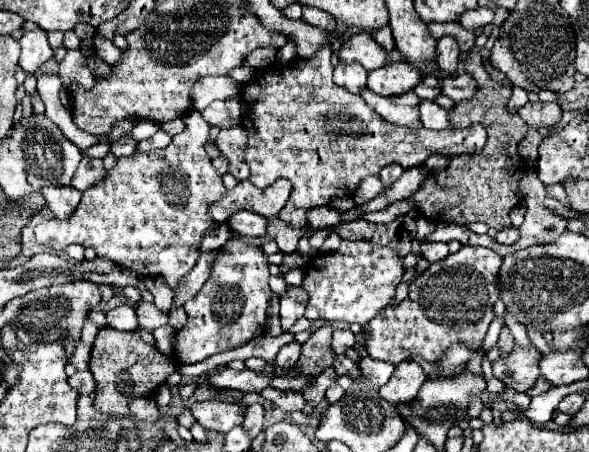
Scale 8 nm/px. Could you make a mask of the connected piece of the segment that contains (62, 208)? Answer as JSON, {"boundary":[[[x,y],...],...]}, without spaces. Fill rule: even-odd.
{"boundary":[[[44,186],[42,194],[56,218],[68,218],[82,198],[82,192],[74,186]]]}

